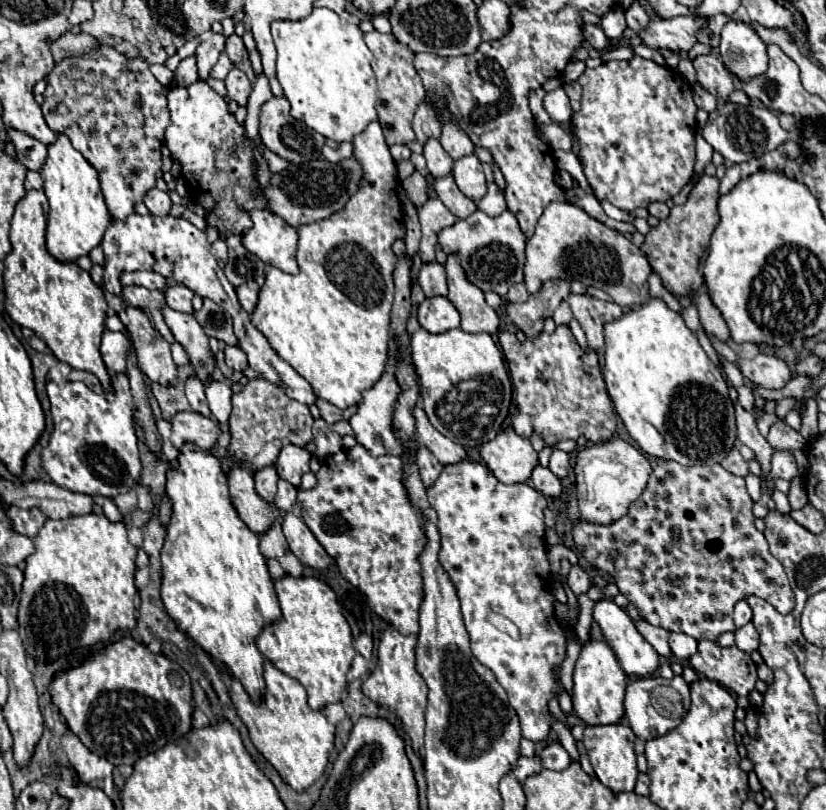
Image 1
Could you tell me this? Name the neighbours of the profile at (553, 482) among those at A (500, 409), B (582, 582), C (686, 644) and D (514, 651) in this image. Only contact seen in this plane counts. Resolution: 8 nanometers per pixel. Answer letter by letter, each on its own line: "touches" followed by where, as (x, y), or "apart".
A: apart
B: apart
C: apart
D: touches (538, 491)

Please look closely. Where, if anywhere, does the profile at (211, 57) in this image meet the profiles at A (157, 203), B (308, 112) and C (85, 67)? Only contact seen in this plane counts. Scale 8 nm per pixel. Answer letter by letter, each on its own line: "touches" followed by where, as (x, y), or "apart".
A: apart
B: apart
C: apart

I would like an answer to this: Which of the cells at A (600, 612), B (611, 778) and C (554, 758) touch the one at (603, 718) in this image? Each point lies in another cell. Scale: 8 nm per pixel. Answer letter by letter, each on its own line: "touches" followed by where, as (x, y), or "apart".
A: touches (614, 655)
B: touches (603, 724)
C: apart

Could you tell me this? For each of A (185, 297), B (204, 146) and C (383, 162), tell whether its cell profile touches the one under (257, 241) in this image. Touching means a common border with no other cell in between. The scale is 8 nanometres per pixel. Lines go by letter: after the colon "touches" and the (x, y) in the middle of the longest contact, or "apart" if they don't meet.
A: apart
B: touches (251, 218)
C: touches (295, 259)

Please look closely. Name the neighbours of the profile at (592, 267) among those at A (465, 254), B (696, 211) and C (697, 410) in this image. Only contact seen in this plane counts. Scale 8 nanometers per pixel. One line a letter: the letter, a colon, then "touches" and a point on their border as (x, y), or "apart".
A: touches (525, 260)
B: touches (646, 259)
C: touches (639, 304)

